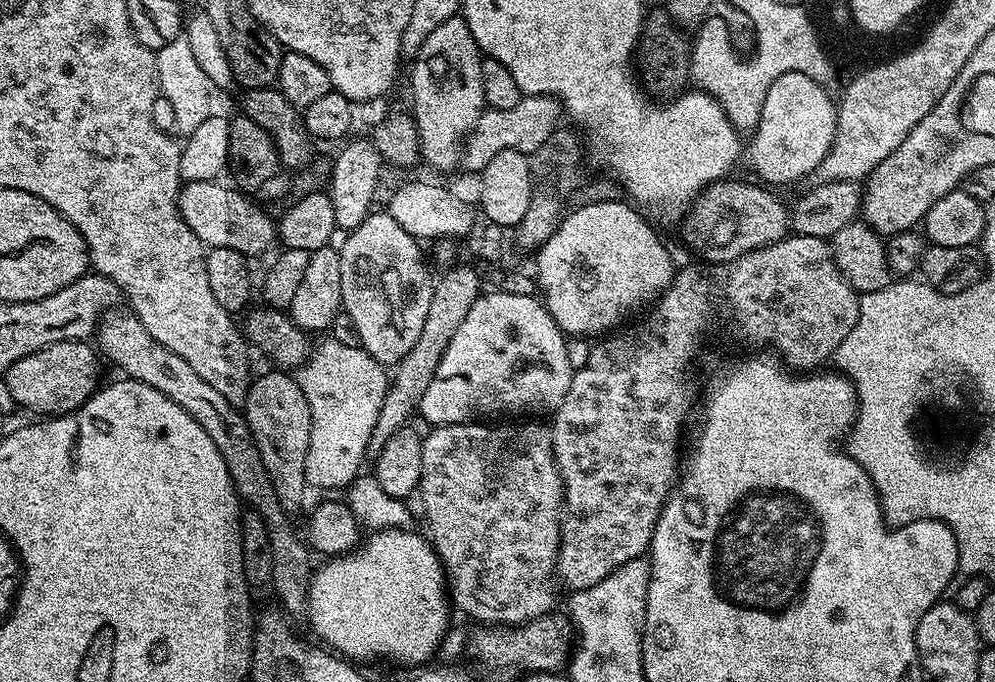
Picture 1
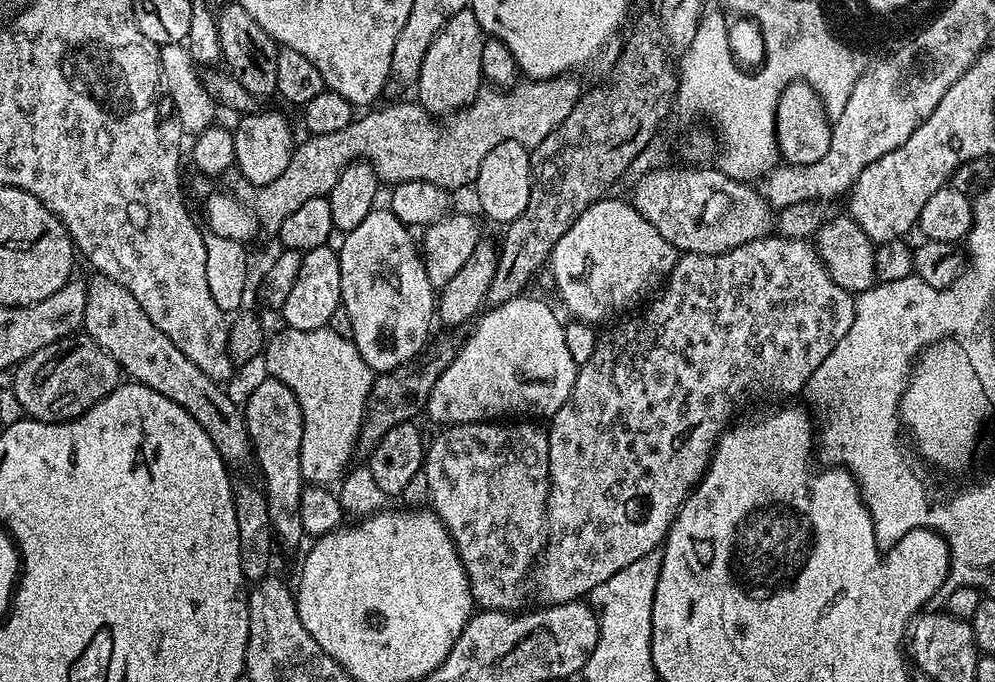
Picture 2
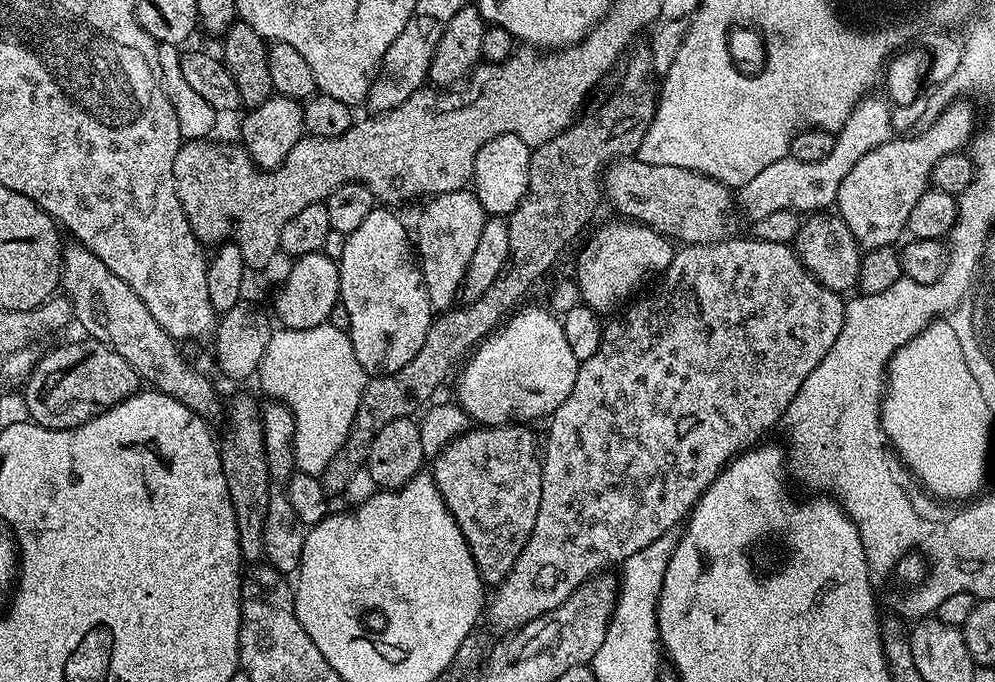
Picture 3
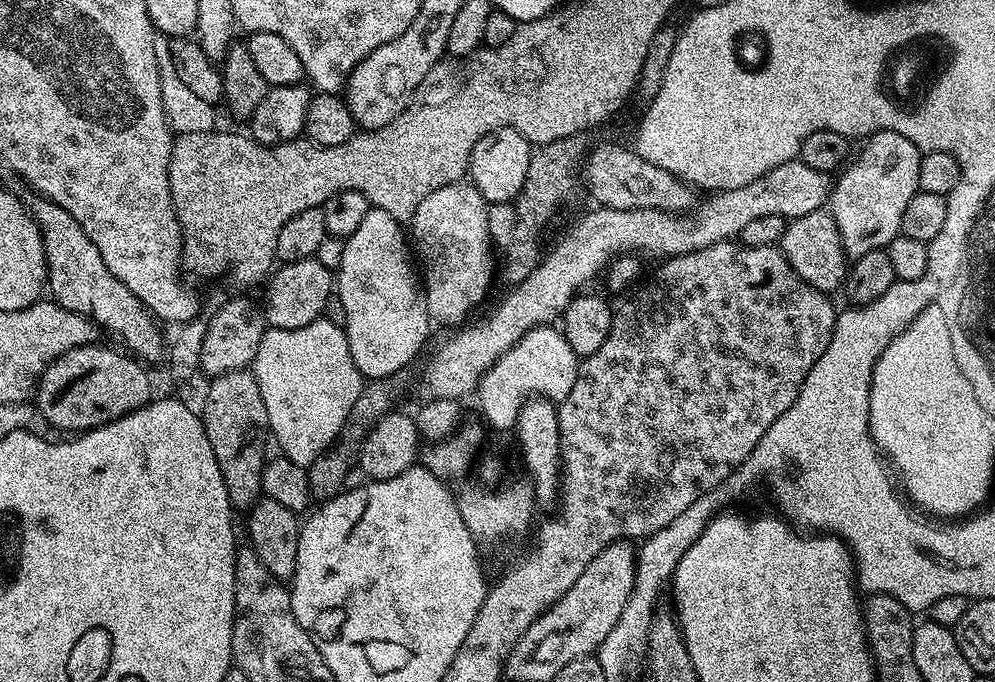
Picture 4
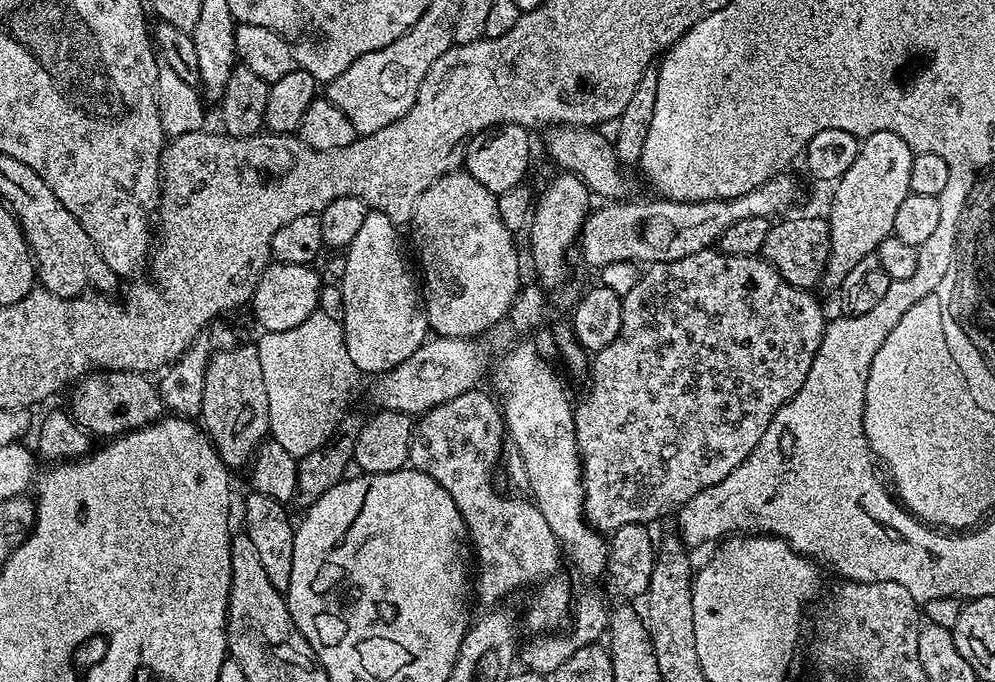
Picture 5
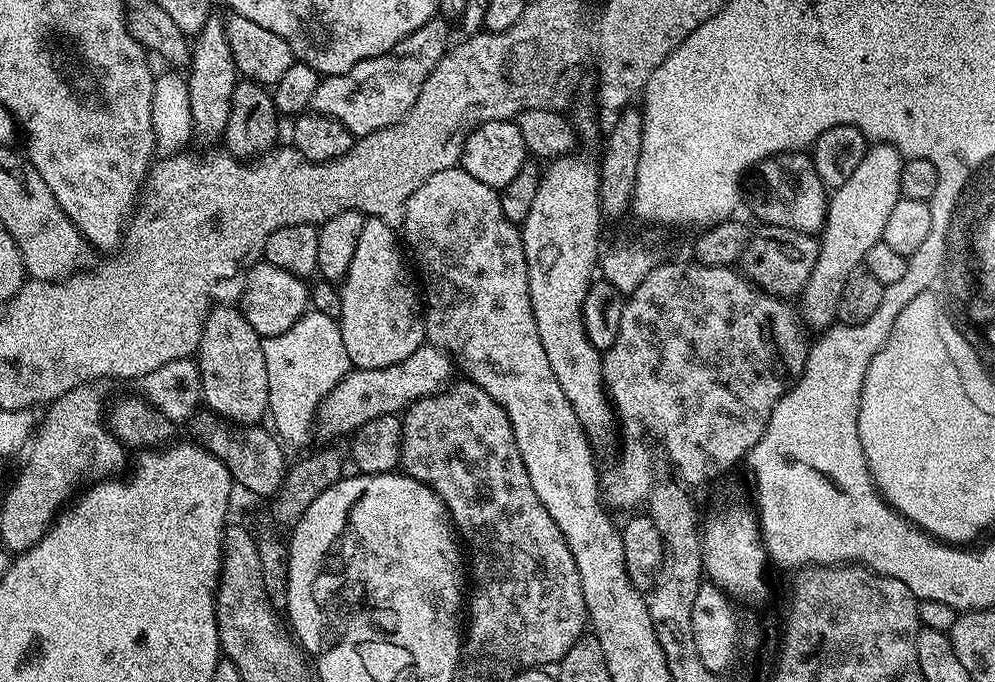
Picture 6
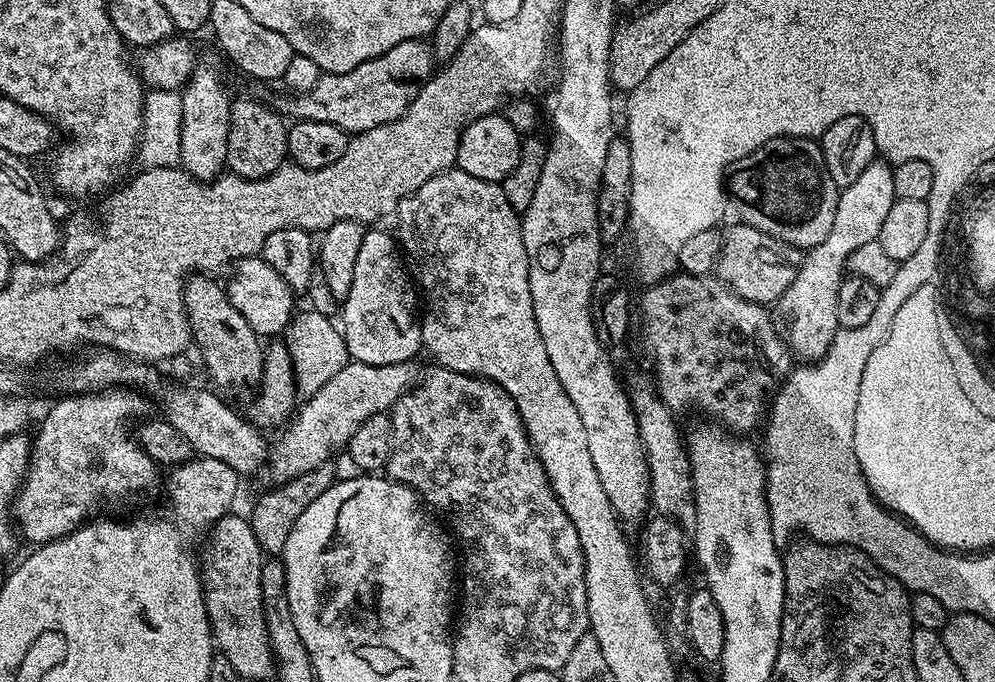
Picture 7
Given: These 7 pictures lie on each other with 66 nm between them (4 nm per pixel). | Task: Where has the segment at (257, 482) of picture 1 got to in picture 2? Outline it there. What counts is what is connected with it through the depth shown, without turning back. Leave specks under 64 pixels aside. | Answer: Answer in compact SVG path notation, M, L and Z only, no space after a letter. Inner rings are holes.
M96 274L93 277L93 280L87 281L88 297L84 315L83 331L88 337L94 342L98 342L98 346L102 346L102 350L106 350L110 354L110 358L114 358L114 362L118 362L120 371L125 377L131 378L135 383L144 384L150 390L158 390L158 394L170 398L170 402L178 402L178 406L182 406L182 410L186 410L186 414L190 414L190 418L194 418L194 422L198 422L198 426L202 426L202 430L206 430L206 434L210 434L210 442L214 442L218 454L229 469L244 468L248 463L251 465L254 460L252 439L244 421L241 405L235 404L220 389L223 387L217 381L202 374L202 370L198 370L198 366L194 366L194 362L190 362L190 358L186 358L186 354L182 354L182 350L178 350L178 346L174 346L174 342L170 342L170 338L166 338L166 334L162 334L162 330L158 330L158 326L154 326L154 322L150 322L150 318L146 318L146 310L142 310L142 306L138 306L138 298L134 298L134 294L130 294L130 290L126 290L108 276Z

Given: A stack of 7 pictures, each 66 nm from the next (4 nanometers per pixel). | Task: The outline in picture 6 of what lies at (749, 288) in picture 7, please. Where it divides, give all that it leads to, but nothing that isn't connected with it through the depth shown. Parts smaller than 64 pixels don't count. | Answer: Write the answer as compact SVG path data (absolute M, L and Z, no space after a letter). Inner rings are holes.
M764 226L761 229L761 232L751 233L744 255L738 261L739 267L748 279L773 296L799 297L810 278L810 270L814 270L814 262L818 262L819 239L813 233L799 228Z

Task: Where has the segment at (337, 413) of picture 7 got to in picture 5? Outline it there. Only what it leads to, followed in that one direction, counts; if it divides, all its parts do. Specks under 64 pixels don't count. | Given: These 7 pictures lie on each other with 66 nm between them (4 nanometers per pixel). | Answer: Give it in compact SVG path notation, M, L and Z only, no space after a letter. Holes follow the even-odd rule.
M540 286L535 287L521 287L506 319L499 324L495 324L493 328L488 329L482 336L450 338L449 336L433 335L431 338L425 339L424 344L418 346L418 350L414 350L414 354L410 354L410 358L406 358L406 362L398 362L398 366L394 366L389 372L379 373L373 379L376 381L368 388L368 396L372 399L373 404L371 407L382 412L404 412L408 416L416 418L442 402L450 402L450 398L458 398L458 394L466 394L473 391L479 385L476 383L483 376L485 379L486 373L493 367L497 357L507 352L517 338L523 337L520 336L523 332L528 332L531 328L536 328L543 322L544 315L548 312L548 300L544 297L546 295L545 289Z

